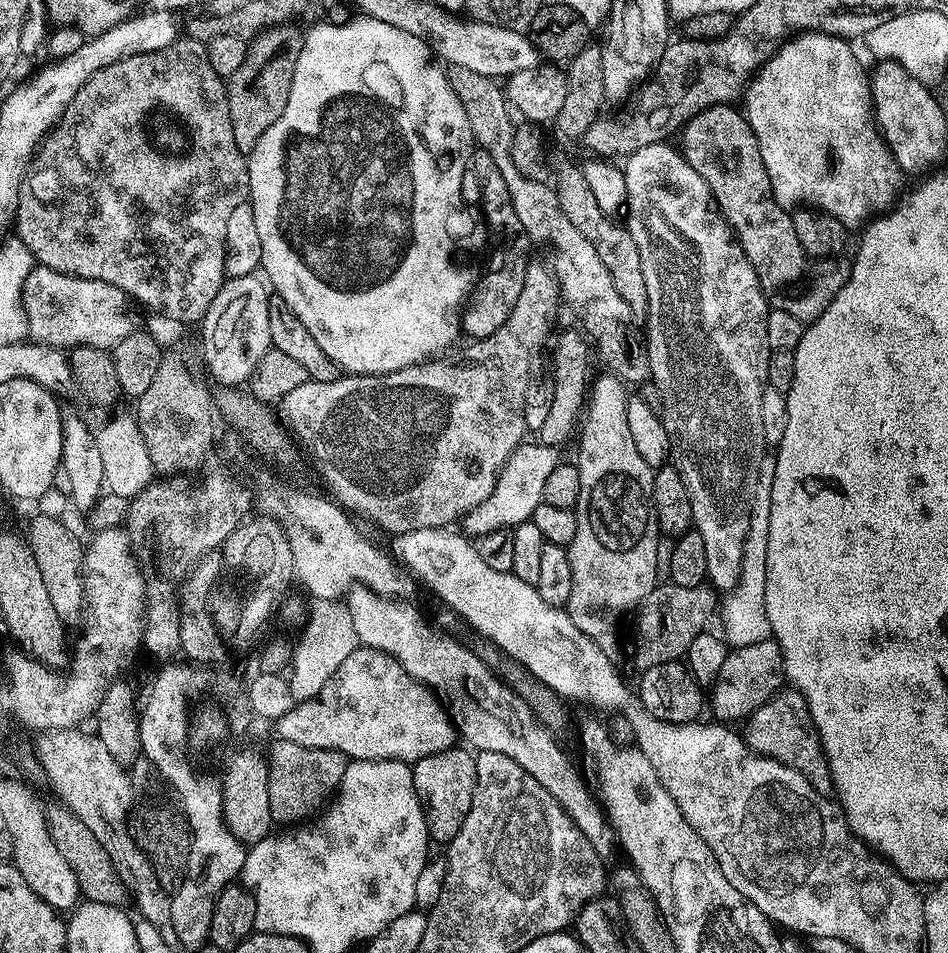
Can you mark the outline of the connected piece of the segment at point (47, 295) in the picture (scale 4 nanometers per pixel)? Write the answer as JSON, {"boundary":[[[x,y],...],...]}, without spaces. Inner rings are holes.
{"boundary":[[[43,266],[33,267],[32,273],[24,283],[24,309],[28,323],[28,335],[37,344],[49,344],[51,348],[71,350],[79,344],[114,349],[126,334],[134,331],[132,312],[128,309],[130,297],[118,286],[110,286],[106,282],[98,282],[90,278],[67,276],[64,272],[55,272]]]}

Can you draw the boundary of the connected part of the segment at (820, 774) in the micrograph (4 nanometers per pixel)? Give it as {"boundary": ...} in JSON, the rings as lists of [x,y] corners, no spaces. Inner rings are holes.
{"boundary":[[[795,690],[777,692],[757,712],[752,713],[747,724],[746,743],[752,751],[757,752],[759,756],[768,756],[798,770],[798,774],[802,774],[802,778],[806,778],[810,786],[818,790],[818,794],[827,797],[833,795],[834,787],[828,759],[818,730],[810,718],[808,704],[804,701],[801,692]]]}

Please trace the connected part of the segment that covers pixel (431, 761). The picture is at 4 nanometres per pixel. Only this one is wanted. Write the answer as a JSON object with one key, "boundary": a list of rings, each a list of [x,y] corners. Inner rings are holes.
{"boundary":[[[453,746],[430,754],[426,758],[415,761],[411,765],[412,781],[416,797],[420,799],[420,805],[424,811],[424,821],[428,827],[428,839],[441,846],[451,844],[452,839],[462,830],[462,822],[466,822],[466,814],[470,814],[470,802],[474,798],[474,786],[476,785],[476,758],[467,747]]]}

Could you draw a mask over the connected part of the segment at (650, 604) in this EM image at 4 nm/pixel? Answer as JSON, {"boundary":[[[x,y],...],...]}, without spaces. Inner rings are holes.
{"boundary":[[[664,582],[653,588],[652,592],[646,594],[646,598],[640,601],[634,612],[634,617],[636,616],[636,636],[634,638],[636,642],[634,648],[634,664],[637,667],[636,669],[643,670],[650,666],[662,666],[662,662],[670,662],[671,660],[679,661],[687,653],[690,642],[694,640],[698,633],[705,631],[709,627],[708,619],[711,616],[713,619],[717,608],[717,593],[708,586],[687,588],[686,586],[678,586],[671,582]]]}

